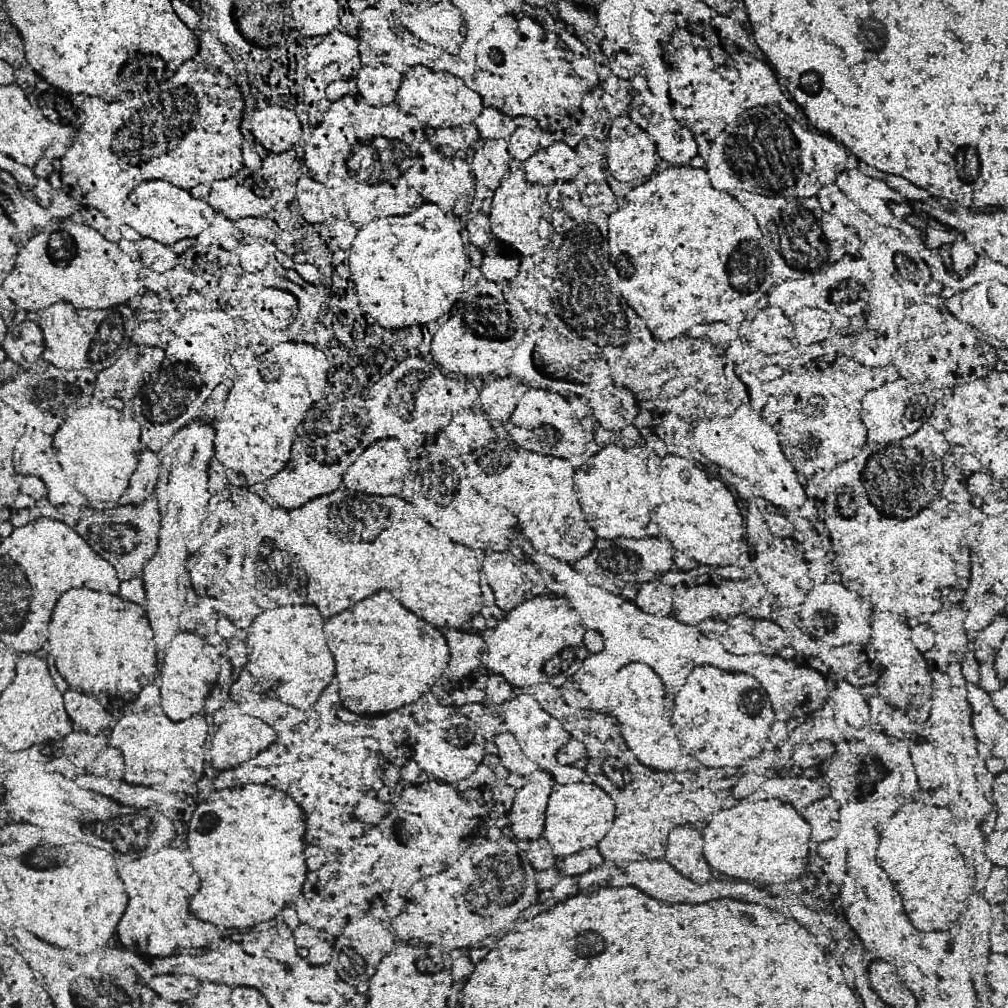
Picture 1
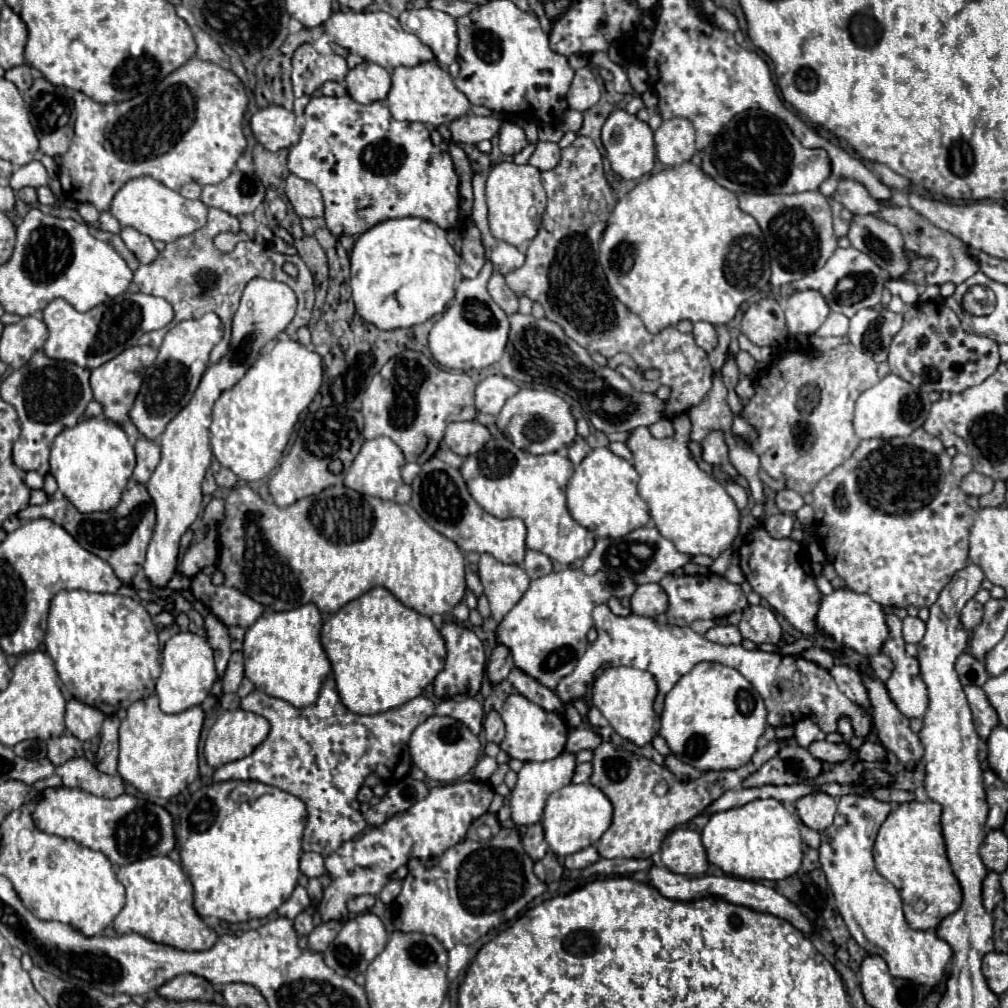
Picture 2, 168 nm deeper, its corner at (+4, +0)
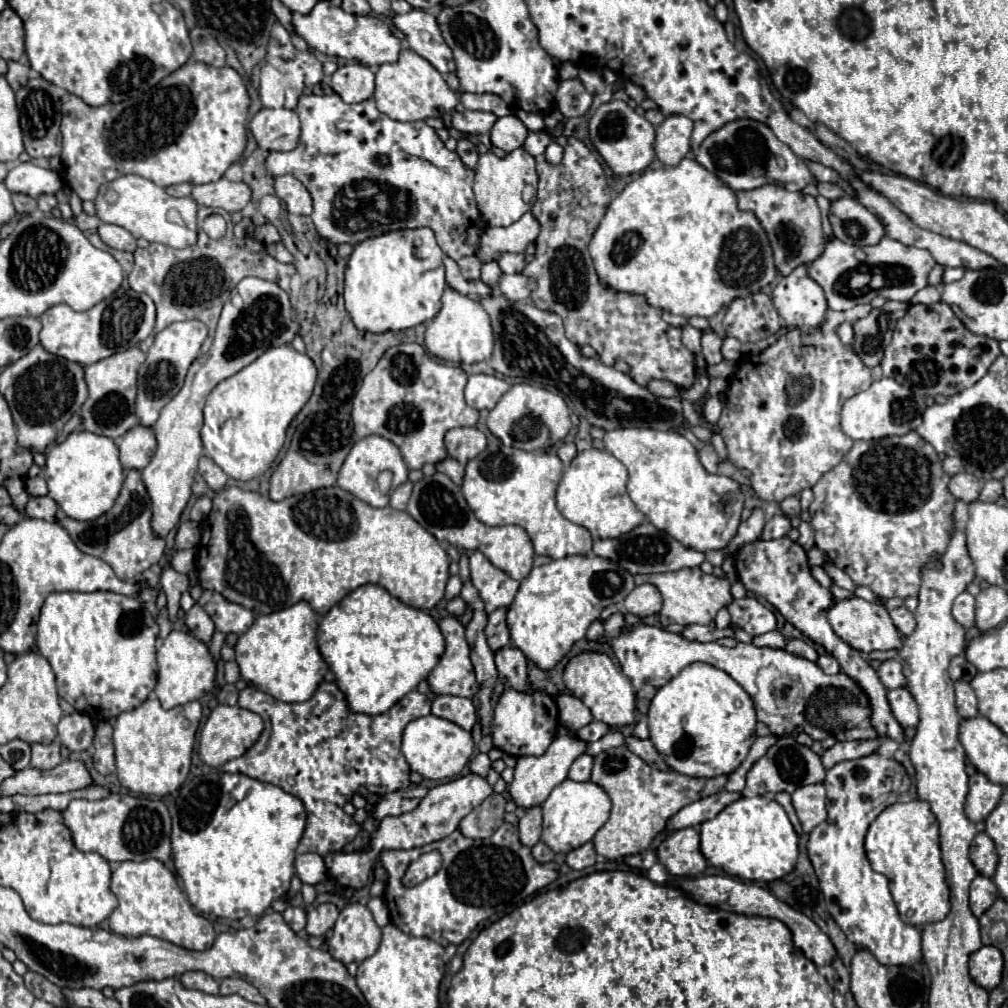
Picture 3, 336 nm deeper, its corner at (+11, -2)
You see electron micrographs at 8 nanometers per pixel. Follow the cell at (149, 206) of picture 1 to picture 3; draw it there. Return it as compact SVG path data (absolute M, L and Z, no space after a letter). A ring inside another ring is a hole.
M122 175L116 177L114 181L108 181L100 187L98 197L96 197L96 215L100 217L100 221L104 223L114 223L120 225L124 229L128 229L136 239L146 239L150 243L164 243L168 247L180 249L180 247L188 247L196 243L196 201L192 197L172 197L168 195L160 185L140 177L140 175Z

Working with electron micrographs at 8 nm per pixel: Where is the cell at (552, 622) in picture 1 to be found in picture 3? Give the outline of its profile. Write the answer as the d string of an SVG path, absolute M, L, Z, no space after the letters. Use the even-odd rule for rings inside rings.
M568 555L534 567L520 583L518 595L508 611L510 643L522 649L540 669L548 671L586 635L586 629L600 617L604 607L622 603L634 587L634 575L630 571L616 561L596 555Z

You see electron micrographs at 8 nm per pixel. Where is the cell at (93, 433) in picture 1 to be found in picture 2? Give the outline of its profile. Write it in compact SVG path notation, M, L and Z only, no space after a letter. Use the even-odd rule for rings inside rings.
M105 417L81 419L75 427L63 429L51 445L51 475L59 491L83 513L109 511L119 503L135 467L135 451L125 431Z

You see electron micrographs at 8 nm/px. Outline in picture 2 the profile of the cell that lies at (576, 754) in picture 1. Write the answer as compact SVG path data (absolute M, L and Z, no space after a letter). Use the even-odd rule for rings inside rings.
M573 729L569 733L565 753L579 753L581 749L595 749L601 743L601 737L589 729Z

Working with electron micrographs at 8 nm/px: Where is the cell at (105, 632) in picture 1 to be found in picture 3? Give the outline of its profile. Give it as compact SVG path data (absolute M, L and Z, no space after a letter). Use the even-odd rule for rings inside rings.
M112 591L50 593L38 619L36 646L56 673L58 695L80 713L108 721L142 705L156 687L158 623L136 599Z

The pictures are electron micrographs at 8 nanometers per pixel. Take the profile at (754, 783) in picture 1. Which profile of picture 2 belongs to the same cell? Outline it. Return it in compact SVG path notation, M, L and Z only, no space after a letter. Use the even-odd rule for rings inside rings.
M789 743L779 751L777 757L767 761L759 771L751 773L743 787L761 787L767 783L773 785L791 785L791 783L809 783L821 771L821 761L811 757L805 747Z

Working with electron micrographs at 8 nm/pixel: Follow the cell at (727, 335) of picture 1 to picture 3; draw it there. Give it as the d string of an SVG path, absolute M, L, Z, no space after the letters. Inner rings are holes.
M692 325L682 327L682 343L696 355L700 353L700 337L702 337L702 333L698 329L694 329Z

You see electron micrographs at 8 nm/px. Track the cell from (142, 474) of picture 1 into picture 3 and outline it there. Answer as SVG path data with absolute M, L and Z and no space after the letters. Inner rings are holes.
M136 425L120 443L120 463L124 469L144 469L156 451L156 437L152 427Z

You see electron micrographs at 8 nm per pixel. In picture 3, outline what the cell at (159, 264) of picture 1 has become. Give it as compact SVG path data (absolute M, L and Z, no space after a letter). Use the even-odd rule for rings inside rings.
M102 223L98 227L98 235L100 239L112 247L112 249L120 249L120 251L134 251L136 249L136 239L124 229L124 227L118 227L118 225L110 225L110 223Z

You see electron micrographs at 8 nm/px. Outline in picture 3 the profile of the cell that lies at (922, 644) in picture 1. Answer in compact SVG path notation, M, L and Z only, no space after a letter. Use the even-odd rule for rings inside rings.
M898 607L898 609L892 609L890 611L890 617L894 621L894 625L900 629L902 635L908 635L912 633L912 629L916 627L916 621L914 621L914 615L906 609L906 607Z

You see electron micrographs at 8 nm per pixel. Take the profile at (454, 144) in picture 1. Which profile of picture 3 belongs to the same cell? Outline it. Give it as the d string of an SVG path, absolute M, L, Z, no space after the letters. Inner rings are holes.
M464 111L464 113L454 113L452 125L464 135L480 135L488 133L496 123L496 119L498 117L488 111Z

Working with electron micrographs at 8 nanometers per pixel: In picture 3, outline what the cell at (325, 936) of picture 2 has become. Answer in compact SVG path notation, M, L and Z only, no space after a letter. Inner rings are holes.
M322 903L318 907L310 907L306 931L314 937L322 937L328 929L332 929L336 917L338 917L338 907L334 903Z

